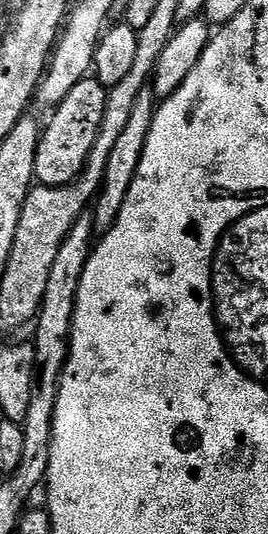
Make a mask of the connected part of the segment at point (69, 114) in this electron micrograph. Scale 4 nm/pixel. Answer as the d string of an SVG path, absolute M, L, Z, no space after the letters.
M86 78L78 82L63 98L58 108L48 117L37 144L35 154L35 180L46 188L62 188L79 179L85 171L95 140L103 126L103 116L107 110L107 88L96 78Z

